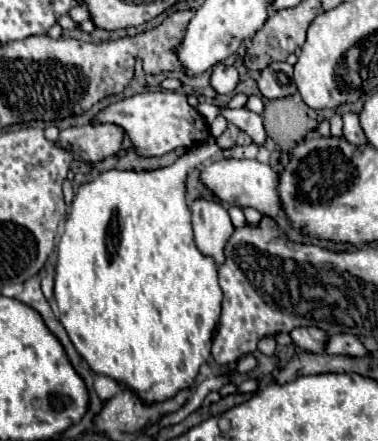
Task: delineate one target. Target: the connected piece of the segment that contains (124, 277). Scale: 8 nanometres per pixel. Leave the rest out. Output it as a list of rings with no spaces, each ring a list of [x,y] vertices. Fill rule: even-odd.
[[[201,144],[201,148],[193,148],[193,152],[187,152],[177,162],[173,162],[167,168],[153,170],[153,172],[121,172],[121,170],[109,170],[99,174],[93,182],[83,184],[79,192],[75,194],[71,214],[65,220],[63,236],[57,240],[57,268],[55,268],[55,302],[59,310],[59,322],[67,330],[73,346],[83,356],[83,360],[89,364],[89,368],[95,374],[103,374],[119,382],[121,386],[127,386],[133,390],[145,404],[157,404],[165,402],[177,396],[177,392],[191,388],[195,384],[195,378],[199,374],[201,364],[207,362],[211,356],[211,342],[213,334],[219,324],[221,316],[221,288],[217,284],[217,268],[213,260],[207,256],[201,256],[201,252],[195,246],[193,230],[191,230],[191,212],[185,202],[185,176],[189,168],[197,168],[203,162],[207,162],[213,154],[217,154],[217,146]]]

